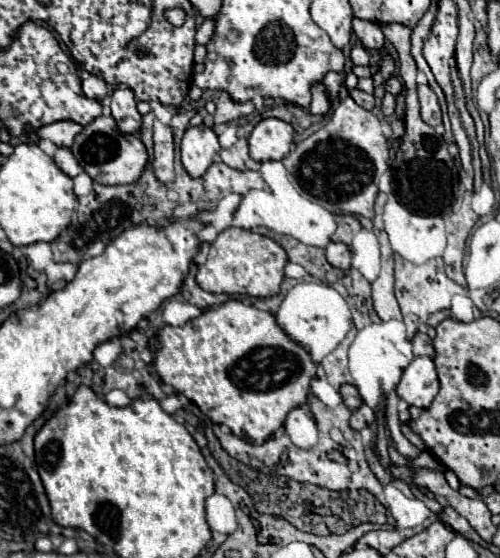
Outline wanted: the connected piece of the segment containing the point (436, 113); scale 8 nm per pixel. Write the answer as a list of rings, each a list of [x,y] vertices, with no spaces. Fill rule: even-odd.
[[[420,85],[420,113],[422,113],[422,119],[430,127],[440,127],[442,125],[442,113],[440,113],[438,99],[428,85]]]

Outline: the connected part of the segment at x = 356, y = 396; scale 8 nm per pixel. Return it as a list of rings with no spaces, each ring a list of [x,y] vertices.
[[[344,383],[344,385],[340,387],[340,395],[342,395],[344,403],[346,403],[350,409],[356,409],[356,407],[360,407],[360,403],[362,403],[362,397],[360,397],[360,393],[358,393],[358,389],[356,389],[354,385],[348,385],[348,383]]]

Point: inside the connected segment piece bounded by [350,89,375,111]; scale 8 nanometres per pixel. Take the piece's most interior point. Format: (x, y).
(366, 100)

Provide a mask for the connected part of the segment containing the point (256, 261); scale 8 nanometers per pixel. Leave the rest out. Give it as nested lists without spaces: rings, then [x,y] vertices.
[[[228,227],[210,245],[208,259],[204,265],[198,267],[196,281],[204,291],[210,293],[242,293],[252,297],[272,297],[280,291],[286,263],[288,255],[274,239],[246,229]]]

